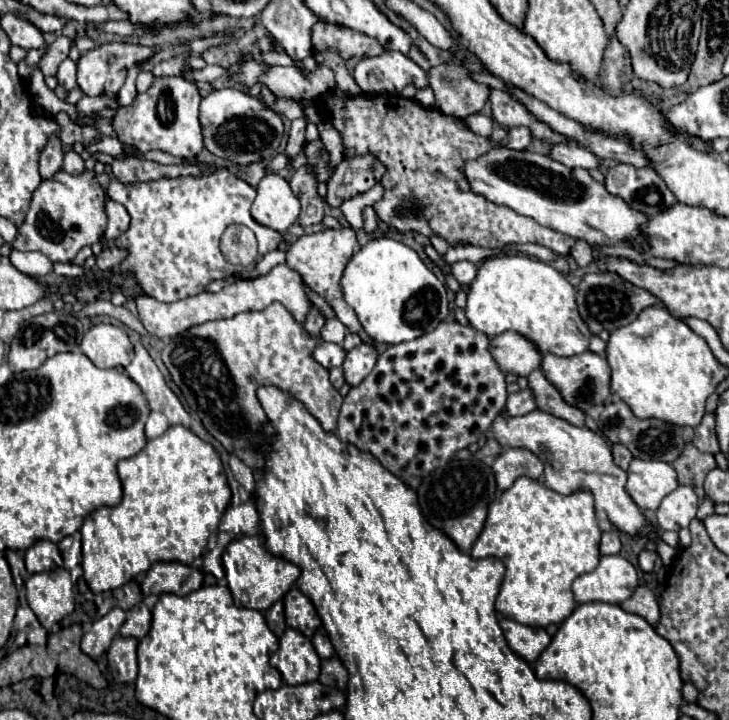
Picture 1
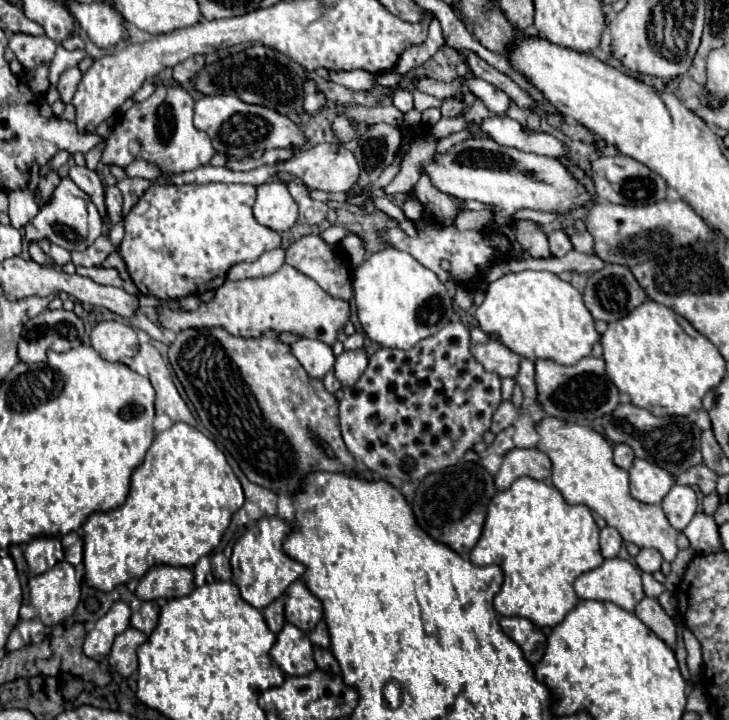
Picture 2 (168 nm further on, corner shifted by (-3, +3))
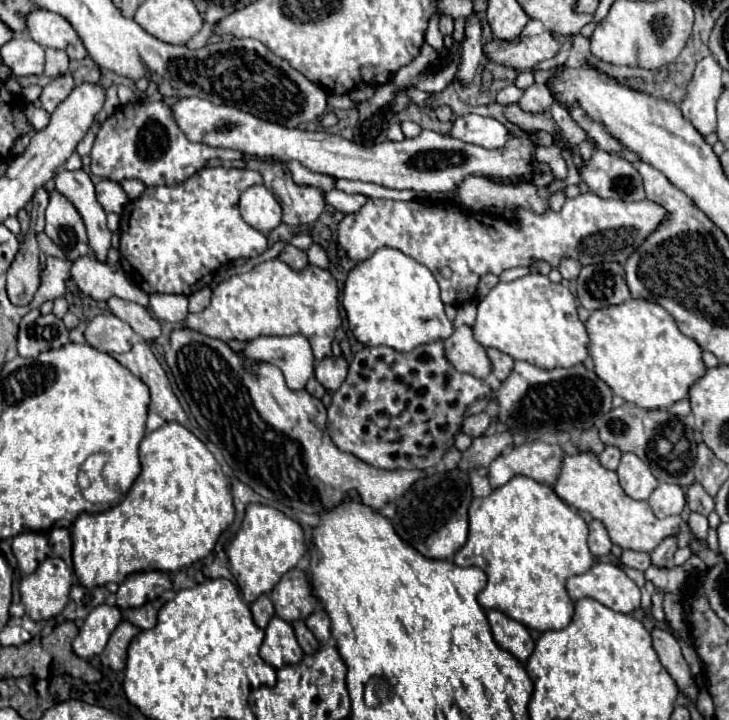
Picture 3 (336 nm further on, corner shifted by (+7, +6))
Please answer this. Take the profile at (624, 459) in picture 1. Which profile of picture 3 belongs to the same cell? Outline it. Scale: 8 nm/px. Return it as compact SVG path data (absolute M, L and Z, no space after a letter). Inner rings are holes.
M608 445L602 453L600 453L600 463L606 467L606 469L616 469L620 465L620 457L622 457L622 451L618 447L612 447Z

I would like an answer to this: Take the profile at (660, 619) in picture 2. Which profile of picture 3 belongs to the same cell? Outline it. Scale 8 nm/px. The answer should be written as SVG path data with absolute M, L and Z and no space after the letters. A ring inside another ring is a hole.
M654 627L650 633L652 633L652 641L654 641L654 651L658 653L662 665L676 679L680 691L684 691L692 701L696 701L698 687L694 685L694 679L682 657L680 643L676 641L676 637L668 629L660 629L660 627Z

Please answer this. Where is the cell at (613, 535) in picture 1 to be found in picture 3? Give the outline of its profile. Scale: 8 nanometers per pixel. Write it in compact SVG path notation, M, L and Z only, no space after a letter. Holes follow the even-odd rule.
M592 521L590 523L590 537L588 537L588 545L590 545L590 551L592 555L596 557L602 557L602 555L608 555L610 549L612 549L612 541L604 529L604 525L600 521Z

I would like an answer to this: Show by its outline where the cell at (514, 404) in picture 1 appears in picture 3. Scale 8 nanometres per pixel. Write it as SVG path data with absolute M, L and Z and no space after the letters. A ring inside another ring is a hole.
M482 411L482 413L478 413L478 415L466 417L462 431L464 431L466 435L470 435L470 437L480 437L480 435L488 429L488 425L490 425L490 415Z

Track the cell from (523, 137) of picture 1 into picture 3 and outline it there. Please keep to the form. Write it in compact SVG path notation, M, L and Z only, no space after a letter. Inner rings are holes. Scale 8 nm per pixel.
M530 85L526 91L524 91L524 95L522 95L522 99L518 101L518 105L520 105L520 109L522 111L526 111L526 113L544 113L550 105L554 103L554 97L552 97L552 93L550 93L550 89L546 87L546 85Z

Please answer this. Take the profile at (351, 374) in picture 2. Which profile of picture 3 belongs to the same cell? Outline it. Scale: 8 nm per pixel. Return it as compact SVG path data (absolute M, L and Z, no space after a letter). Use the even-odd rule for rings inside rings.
M344 355L340 357L326 357L316 363L316 379L326 387L328 393L334 393L348 375L348 361Z

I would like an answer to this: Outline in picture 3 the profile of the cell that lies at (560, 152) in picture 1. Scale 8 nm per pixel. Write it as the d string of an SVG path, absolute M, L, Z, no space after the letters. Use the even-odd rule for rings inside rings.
M462 115L454 121L452 137L464 141L464 143L474 143L484 149L498 149L502 147L508 139L514 135L508 133L508 127L500 123L494 117L482 117L482 115Z

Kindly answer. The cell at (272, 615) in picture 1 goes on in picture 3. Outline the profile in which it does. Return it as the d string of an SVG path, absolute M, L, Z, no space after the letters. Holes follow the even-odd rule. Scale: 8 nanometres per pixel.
M268 595L258 597L258 599L250 605L250 611L252 611L254 621L256 621L256 625L258 625L260 629L266 629L268 621L274 617L274 605L272 605L272 601L270 601Z

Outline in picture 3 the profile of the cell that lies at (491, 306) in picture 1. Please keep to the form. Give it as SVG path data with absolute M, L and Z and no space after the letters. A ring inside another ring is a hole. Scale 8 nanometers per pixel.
M528 273L508 283L498 281L478 303L474 339L542 369L572 367L588 357L588 335L578 319L574 295L562 283L552 283L540 273Z

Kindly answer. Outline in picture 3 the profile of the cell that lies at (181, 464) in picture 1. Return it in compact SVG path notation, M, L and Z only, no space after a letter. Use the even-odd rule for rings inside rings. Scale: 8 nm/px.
M168 421L142 439L140 465L142 471L122 503L102 513L82 513L70 529L74 573L84 587L122 583L126 575L136 571L172 573L186 569L204 559L214 549L220 533L234 521L232 491L220 463L208 447L180 423Z

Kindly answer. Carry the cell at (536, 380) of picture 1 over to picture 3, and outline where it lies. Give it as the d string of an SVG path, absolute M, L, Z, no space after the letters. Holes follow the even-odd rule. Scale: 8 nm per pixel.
M486 349L488 351L488 357L492 361L492 370L489 377L486 379L488 385L492 390L499 388L500 384L514 369L514 359L498 349Z

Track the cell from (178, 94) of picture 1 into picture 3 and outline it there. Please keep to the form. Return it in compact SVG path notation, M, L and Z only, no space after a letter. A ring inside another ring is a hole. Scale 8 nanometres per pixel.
M136 101L120 107L112 117L108 117L92 147L92 173L104 179L140 179L146 185L176 185L184 183L196 171L200 171L208 159L242 159L244 153L234 149L214 149L202 143L192 143L186 139L178 123L174 121L172 107L160 101Z

